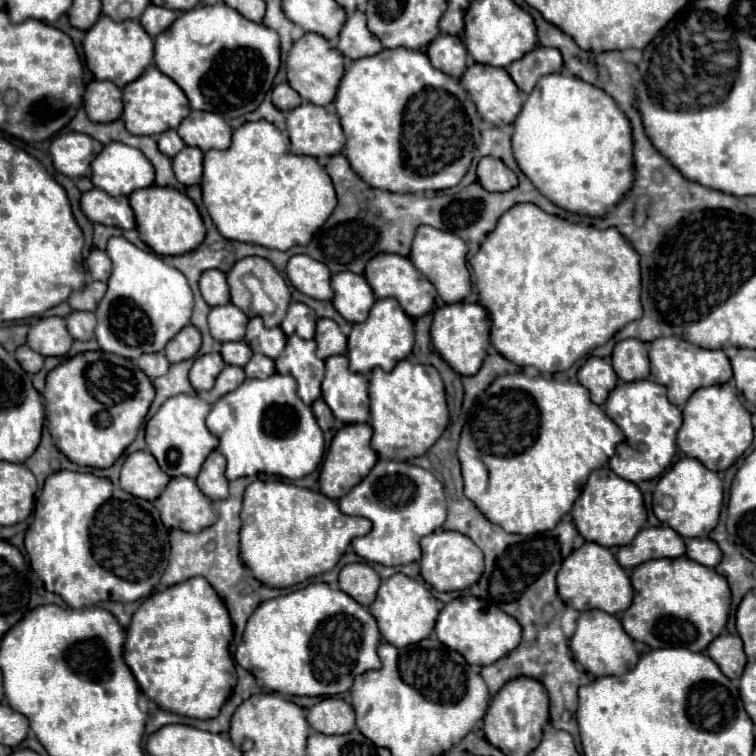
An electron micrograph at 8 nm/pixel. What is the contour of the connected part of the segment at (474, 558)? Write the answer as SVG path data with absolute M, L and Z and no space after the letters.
M434 530L432 534L420 540L422 546L422 560L420 560L420 574L438 592L452 592L452 590L466 590L468 586L476 584L482 570L484 570L484 556L482 550L464 534L448 532L448 530Z

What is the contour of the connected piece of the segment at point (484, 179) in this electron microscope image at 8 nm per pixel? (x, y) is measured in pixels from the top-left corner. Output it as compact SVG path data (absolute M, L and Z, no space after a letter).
M486 156L478 162L478 182L490 192L506 192L518 186L516 174L498 158Z

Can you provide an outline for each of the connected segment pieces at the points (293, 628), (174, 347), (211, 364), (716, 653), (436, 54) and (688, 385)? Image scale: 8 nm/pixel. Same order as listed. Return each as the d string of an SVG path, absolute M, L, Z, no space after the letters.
M316 582L286 596L272 598L270 602L262 602L248 618L244 638L234 656L242 668L254 674L260 686L272 692L286 696L336 696L346 692L358 674L380 668L380 658L376 654L378 642L380 632L366 606L354 602L354 598L342 590L330 588L326 582Z
M188 324L184 326L168 344L166 344L166 358L170 362L182 362L188 358L194 358L196 352L200 350L202 336L198 334L198 328Z
M216 352L196 358L194 360L194 366L190 368L190 384L194 386L196 392L210 390L214 386L216 376L222 372L224 366L226 366L226 362Z
M720 634L708 648L706 654L714 658L722 674L726 674L730 680L736 680L742 676L742 670L746 666L746 654L742 650L740 636L732 634Z
M438 34L428 46L428 58L436 70L448 76L462 76L466 68L466 46L460 36Z
M678 336L656 338L650 344L648 358L650 358L654 382L666 386L670 402L674 402L674 406L678 406L678 408L682 408L686 404L686 400L698 388L724 384L724 382L728 382L732 378L732 368L730 368L728 356L722 350L706 350L706 348L694 346L694 344L690 344L690 342L686 342L686 340L678 338Z

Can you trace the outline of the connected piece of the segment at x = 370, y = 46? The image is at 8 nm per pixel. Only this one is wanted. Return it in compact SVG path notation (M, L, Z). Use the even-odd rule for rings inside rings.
M356 10L346 20L346 24L338 36L338 50L348 58L358 60L358 58L374 56L374 54L382 52L384 46L382 46L382 42L378 42L378 38L374 38L374 34L370 34L364 12Z

